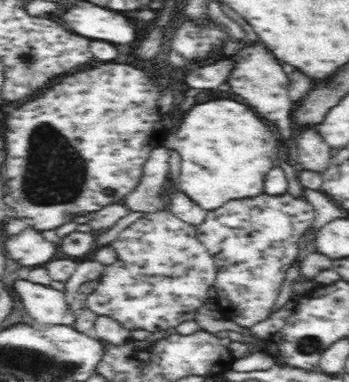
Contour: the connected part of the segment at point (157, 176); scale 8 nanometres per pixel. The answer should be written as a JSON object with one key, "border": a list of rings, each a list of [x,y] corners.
{"border":[[[153,147],[153,151],[149,151],[149,159],[143,162],[143,173],[141,173],[141,179],[124,198],[123,202],[133,212],[152,212],[165,209],[167,205],[161,199],[161,191],[165,187],[165,181],[167,181],[167,173],[169,173],[169,151],[165,147]]]}

